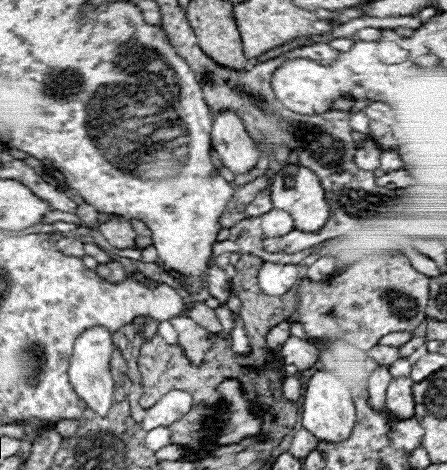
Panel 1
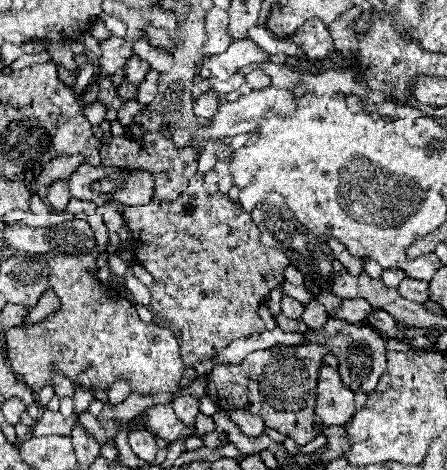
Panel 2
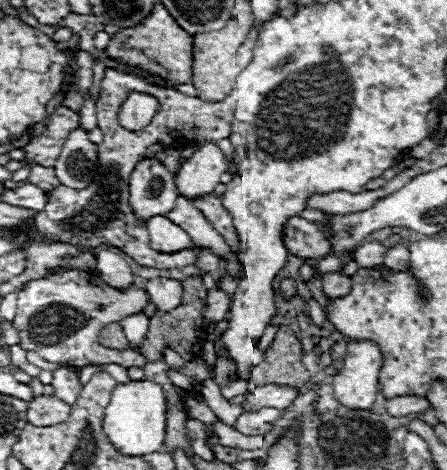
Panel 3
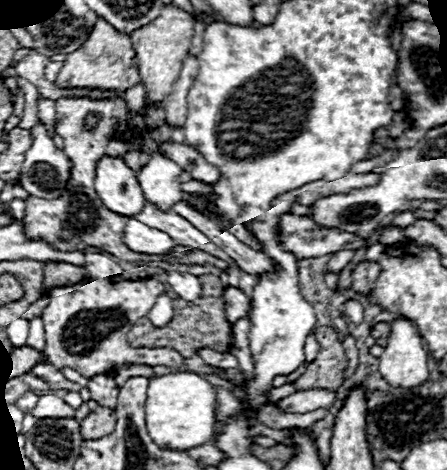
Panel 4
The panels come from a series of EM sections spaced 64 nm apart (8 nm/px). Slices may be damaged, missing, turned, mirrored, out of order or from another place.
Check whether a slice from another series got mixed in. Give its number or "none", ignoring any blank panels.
2

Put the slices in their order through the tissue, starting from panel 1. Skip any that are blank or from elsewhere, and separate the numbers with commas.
1, 3, 4

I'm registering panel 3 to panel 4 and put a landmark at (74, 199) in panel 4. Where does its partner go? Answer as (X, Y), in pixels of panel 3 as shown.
(104, 194)

